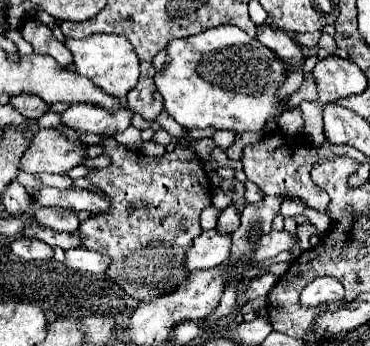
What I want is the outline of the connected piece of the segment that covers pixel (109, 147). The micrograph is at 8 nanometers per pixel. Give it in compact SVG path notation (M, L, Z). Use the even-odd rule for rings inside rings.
M113 138L101 140L99 146L103 148L103 154L111 158L111 164L107 168L97 168L89 172L85 178L111 198L111 210L105 214L89 216L89 220L81 222L79 226L81 246L111 258L107 276L117 278L117 284L131 298L139 302L151 302L159 296L171 294L191 274L183 266L183 258L187 254L187 248L193 246L193 238L201 234L201 226L199 226L201 212L207 206L211 206L211 182L205 176L203 160L185 144L177 144L171 154L165 154L161 158L149 158L141 150L129 150L127 146L119 144ZM143 202L149 202L151 208L143 210L141 206Z

